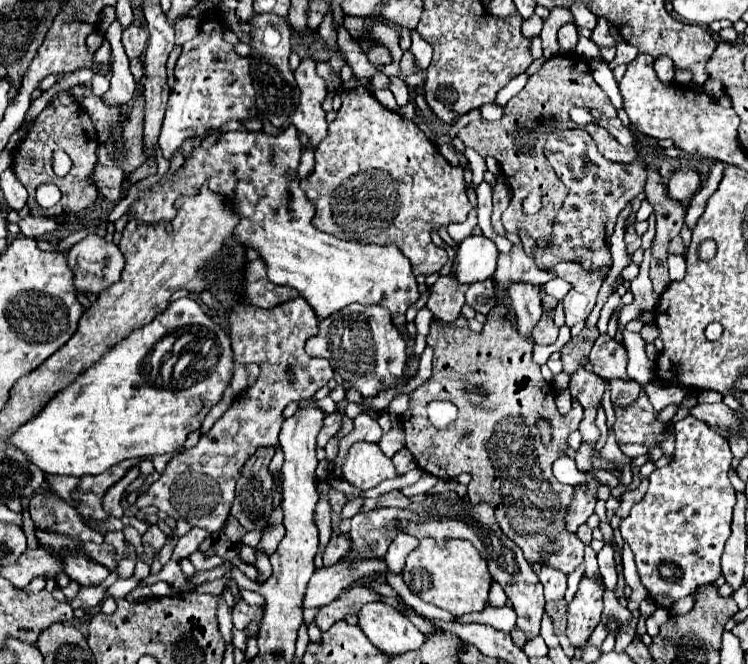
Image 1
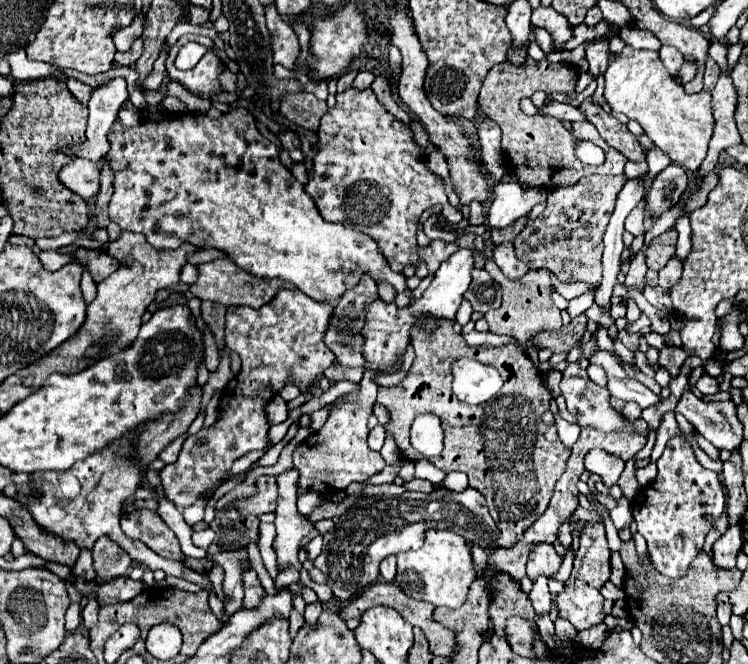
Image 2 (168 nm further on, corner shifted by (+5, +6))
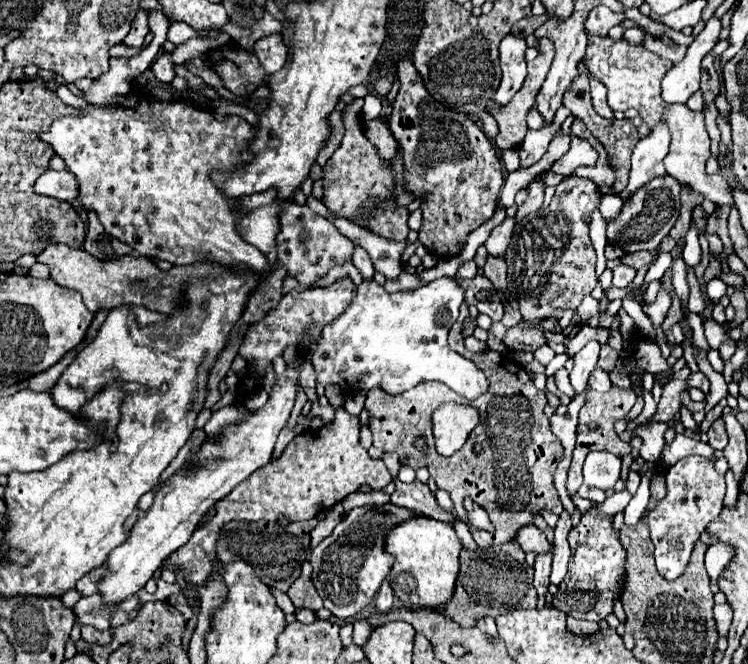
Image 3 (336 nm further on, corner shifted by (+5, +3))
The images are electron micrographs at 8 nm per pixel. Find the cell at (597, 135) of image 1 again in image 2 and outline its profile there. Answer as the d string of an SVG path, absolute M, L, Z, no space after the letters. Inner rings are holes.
M546 56L536 60L534 66L510 66L506 62L496 64L480 90L478 104L482 112L486 112L500 128L502 128L502 150L506 152L512 170L518 176L520 184L528 184L534 188L556 188L570 186L588 174L622 174L626 158L612 146L608 146L594 124L590 122L574 122L574 132L566 130L562 122L548 116L528 116L520 110L520 100L532 96L538 90L546 94L566 94L572 92L578 80L578 70L570 64L550 62ZM578 140L590 140L598 144L606 152L606 162L602 166L586 166L574 154L574 144Z

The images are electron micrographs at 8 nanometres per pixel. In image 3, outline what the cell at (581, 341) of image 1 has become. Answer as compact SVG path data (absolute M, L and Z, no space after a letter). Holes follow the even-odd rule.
M542 325L532 327L532 329L522 329L522 327L512 327L504 335L504 345L508 349L520 349L520 351L536 351L538 347L546 345L546 329Z

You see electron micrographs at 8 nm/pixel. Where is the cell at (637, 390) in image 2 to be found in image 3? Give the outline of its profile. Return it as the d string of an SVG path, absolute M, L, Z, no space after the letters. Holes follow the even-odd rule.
M596 367L596 369L592 371L588 383L590 383L590 387L592 387L594 391L600 391L600 393L606 393L608 389L612 389L612 381L608 379L608 373L606 373L604 369L600 369L600 367Z

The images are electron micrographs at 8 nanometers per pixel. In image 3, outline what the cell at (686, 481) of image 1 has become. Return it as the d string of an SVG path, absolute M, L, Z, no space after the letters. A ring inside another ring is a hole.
M698 455L684 457L666 471L666 497L662 497L656 507L642 517L642 521L650 529L650 537L656 547L654 557L658 573L664 579L672 581L684 573L684 567L690 561L694 543L698 541L700 533L722 511L724 491L724 477L716 473L712 459Z

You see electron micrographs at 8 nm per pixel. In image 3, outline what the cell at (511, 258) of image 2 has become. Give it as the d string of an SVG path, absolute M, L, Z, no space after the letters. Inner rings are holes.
M504 219L498 227L492 229L490 237L486 239L486 249L490 255L504 259L508 245L510 245L510 237L512 237L512 229L514 229L514 219Z

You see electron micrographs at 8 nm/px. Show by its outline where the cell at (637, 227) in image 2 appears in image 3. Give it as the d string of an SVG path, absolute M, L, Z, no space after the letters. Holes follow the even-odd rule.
M608 193L604 199L602 199L602 205L600 205L600 213L606 221L612 221L618 217L618 213L622 211L622 201L618 199L618 195L612 195Z

